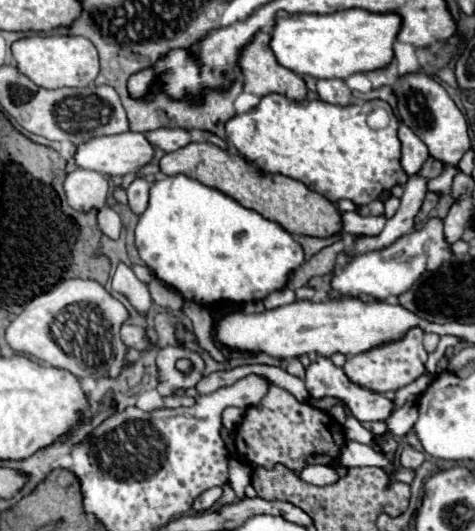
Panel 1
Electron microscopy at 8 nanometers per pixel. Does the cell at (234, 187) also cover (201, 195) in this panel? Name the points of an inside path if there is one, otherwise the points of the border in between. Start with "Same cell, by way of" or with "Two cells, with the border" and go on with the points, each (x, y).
Two cells, with the border (192, 178), (200, 182), (200, 184), (204, 184), (204, 186), (220, 190), (220, 192), (230, 196), (230, 198), (239, 202), (242, 206)

